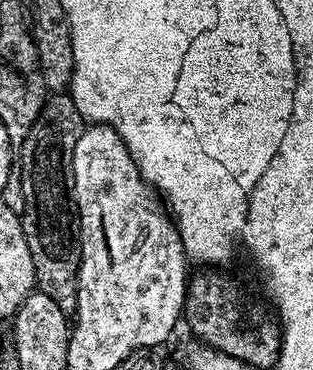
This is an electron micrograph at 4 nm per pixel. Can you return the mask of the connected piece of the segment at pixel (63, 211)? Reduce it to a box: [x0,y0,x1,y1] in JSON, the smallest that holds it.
[20,94,84,314]

